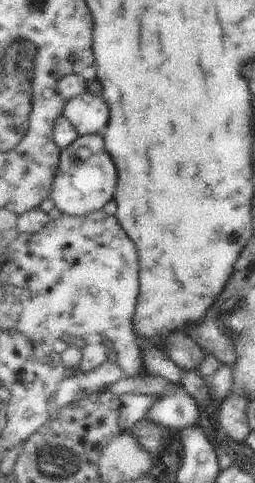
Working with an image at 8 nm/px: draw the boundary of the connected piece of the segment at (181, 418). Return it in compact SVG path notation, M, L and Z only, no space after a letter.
M182 384L178 385L182 387L179 387L177 392L159 394L159 402L149 412L149 418L169 429L182 432L187 428L200 426L201 410L199 410L199 403L189 394L189 391Z

